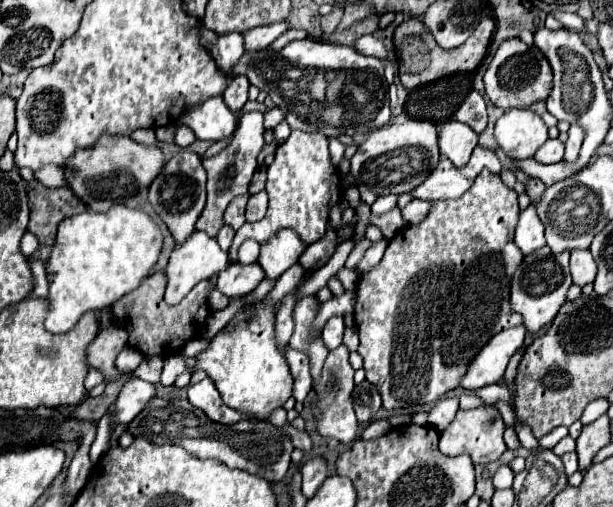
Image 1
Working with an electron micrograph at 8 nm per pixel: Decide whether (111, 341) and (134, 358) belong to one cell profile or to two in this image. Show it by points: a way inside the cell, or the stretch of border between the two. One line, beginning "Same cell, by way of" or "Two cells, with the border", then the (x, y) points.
Two cells, with the border (125, 374), (116, 367), (115, 360), (119, 353), (126, 346), (128, 346)

